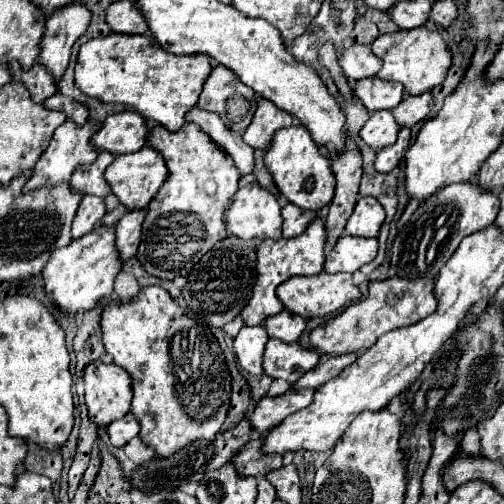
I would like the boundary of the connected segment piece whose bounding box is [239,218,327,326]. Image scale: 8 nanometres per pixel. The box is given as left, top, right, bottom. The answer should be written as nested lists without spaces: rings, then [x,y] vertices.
[[[315,218],[309,228],[305,230],[305,234],[297,236],[297,238],[281,238],[281,240],[263,240],[259,244],[257,250],[257,282],[253,286],[251,298],[247,302],[247,306],[241,310],[239,318],[247,324],[247,326],[259,326],[263,324],[265,318],[275,316],[283,310],[279,298],[275,296],[275,290],[279,284],[283,284],[287,278],[291,276],[315,276],[321,274],[323,264],[325,264],[325,226],[323,220]]]

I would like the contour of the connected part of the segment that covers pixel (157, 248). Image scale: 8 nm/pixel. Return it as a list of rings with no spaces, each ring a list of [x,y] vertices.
[[[193,122],[183,124],[179,132],[169,132],[163,126],[151,128],[147,142],[161,152],[169,176],[161,192],[157,192],[147,206],[137,258],[151,276],[173,280],[177,276],[187,276],[213,244],[225,238],[223,210],[235,196],[241,174],[233,160],[229,160],[229,156]]]

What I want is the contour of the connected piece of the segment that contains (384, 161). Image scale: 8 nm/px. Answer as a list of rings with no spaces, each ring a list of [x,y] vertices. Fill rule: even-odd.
[[[401,128],[399,132],[399,138],[395,144],[383,148],[379,154],[377,154],[377,160],[375,160],[375,168],[383,174],[391,172],[393,168],[399,166],[401,158],[403,158],[403,152],[409,148],[411,144],[411,130],[409,128]]]

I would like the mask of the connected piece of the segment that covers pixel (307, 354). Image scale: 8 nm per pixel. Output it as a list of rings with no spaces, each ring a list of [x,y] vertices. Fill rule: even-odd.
[[[271,338],[265,348],[263,368],[267,376],[283,378],[289,384],[295,384],[305,372],[309,372],[319,364],[319,358],[321,358],[319,352],[303,348],[297,342],[287,344]]]

